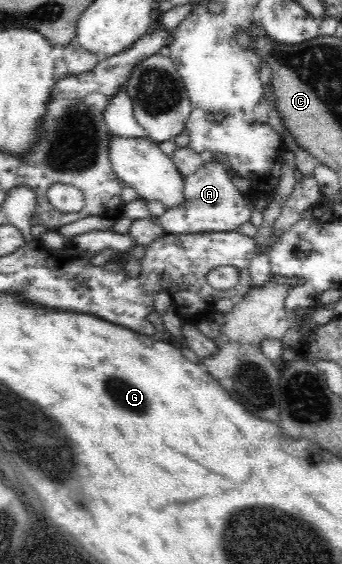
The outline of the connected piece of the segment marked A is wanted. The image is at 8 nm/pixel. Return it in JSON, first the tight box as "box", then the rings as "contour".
{"box":[158,156,252,234],"contour":[[[215,156],[213,161],[203,164],[202,168],[196,170],[194,174],[183,177],[183,201],[180,206],[167,208],[165,213],[160,216],[158,223],[162,225],[164,232],[176,234],[204,234],[204,233],[224,233],[236,231],[242,224],[250,222],[250,212],[252,208],[248,205],[250,198],[248,194],[241,192],[232,180],[224,173],[223,161]]]}

